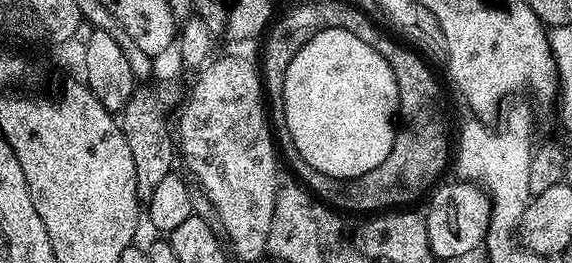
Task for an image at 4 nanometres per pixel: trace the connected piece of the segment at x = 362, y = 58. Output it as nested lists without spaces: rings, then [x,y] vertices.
[[[329,28],[317,32],[293,56],[285,72],[283,107],[291,137],[290,145],[297,148],[301,160],[317,172],[330,178],[350,180],[373,172],[389,156],[397,129],[399,93],[393,68],[365,40],[357,40],[353,32],[341,28]]]

